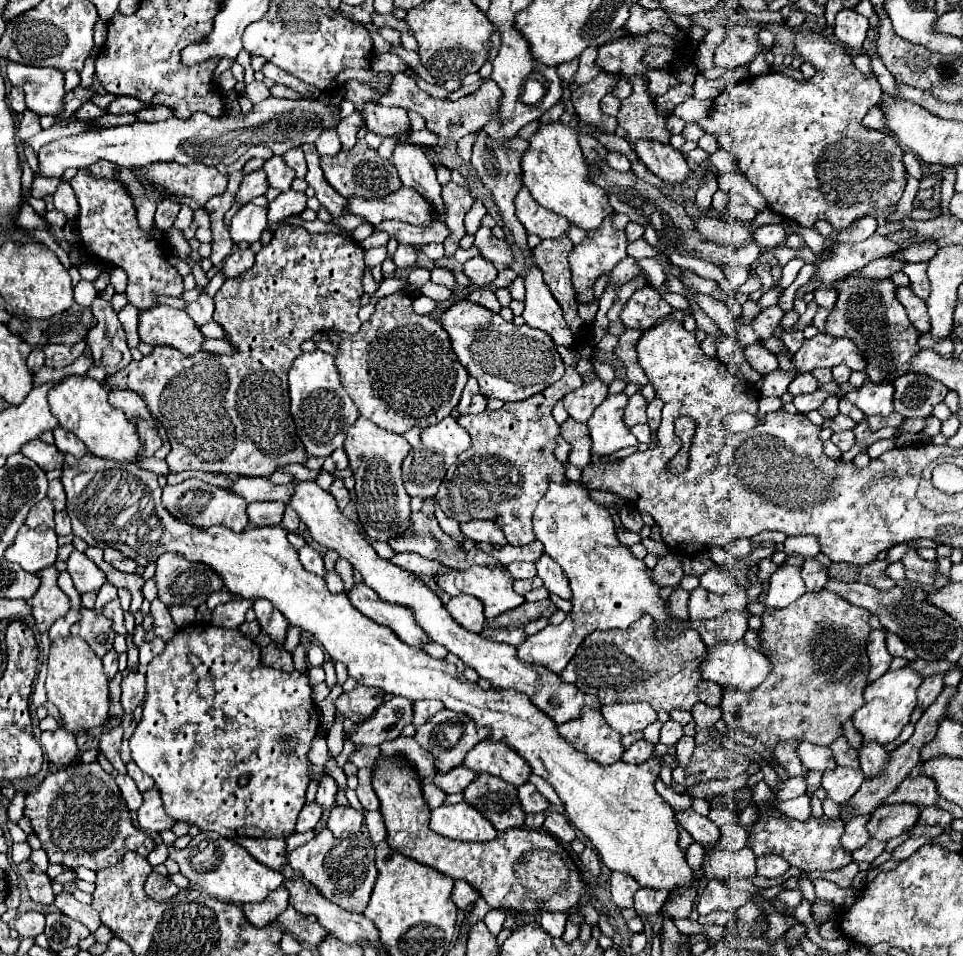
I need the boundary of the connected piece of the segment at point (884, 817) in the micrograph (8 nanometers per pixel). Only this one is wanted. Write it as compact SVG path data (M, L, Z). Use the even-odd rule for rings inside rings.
M881 804L867 822L867 832L877 840L891 840L917 824L919 808L909 804Z

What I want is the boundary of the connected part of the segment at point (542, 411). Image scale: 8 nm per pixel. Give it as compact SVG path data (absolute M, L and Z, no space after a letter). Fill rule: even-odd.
M565 366L565 374L549 390L527 398L525 402L505 402L503 408L485 414L467 414L459 424L469 430L475 444L471 444L457 462L447 470L437 502L445 514L457 522L493 520L501 526L511 546L525 546L533 542L531 514L537 502L545 496L549 482L565 484L567 472L555 456L561 426L553 418L553 406L569 392L583 384L575 366Z

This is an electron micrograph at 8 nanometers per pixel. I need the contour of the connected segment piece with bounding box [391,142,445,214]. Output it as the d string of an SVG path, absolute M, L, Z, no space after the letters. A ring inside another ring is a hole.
M397 142L391 162L395 164L403 186L415 188L421 196L425 196L439 214L445 212L445 204L441 200L441 184L435 178L435 168L429 166L425 152L421 146L411 142Z

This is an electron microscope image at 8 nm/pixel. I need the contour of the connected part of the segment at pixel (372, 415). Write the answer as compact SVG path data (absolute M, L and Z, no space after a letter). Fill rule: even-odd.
M403 292L381 298L375 304L375 314L371 316L371 320L365 322L355 336L345 332L339 332L339 336L341 352L335 356L335 362L343 376L343 386L357 404L359 414L379 428L395 434L405 434L415 426L425 430L427 426L441 422L451 414L451 410L457 408L469 374L453 354L449 336L441 328L441 324L435 318L415 314L411 308L411 298L407 298Z

